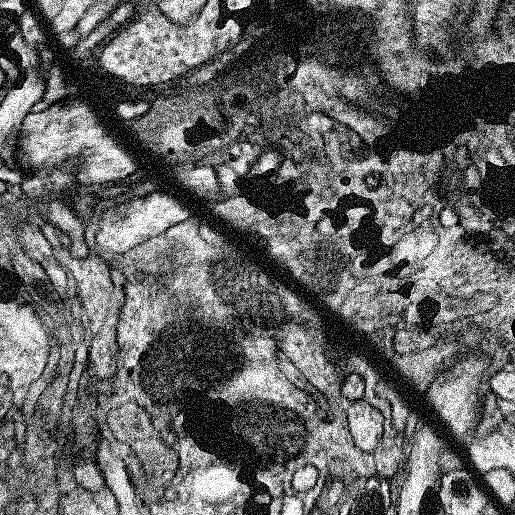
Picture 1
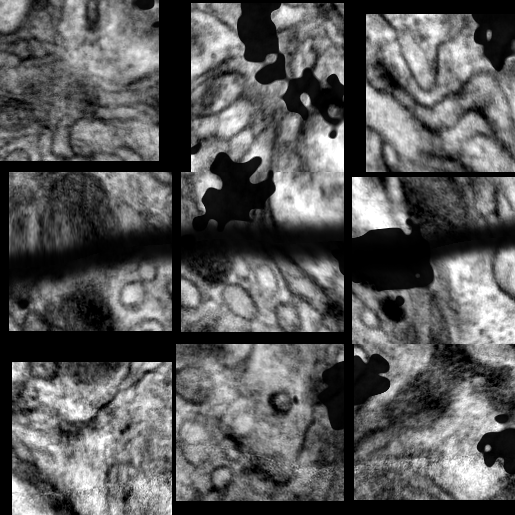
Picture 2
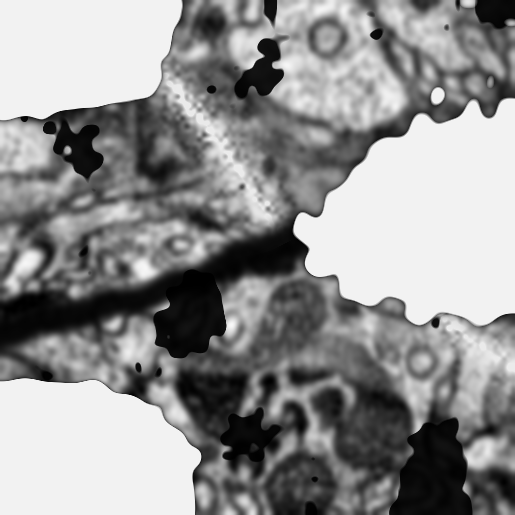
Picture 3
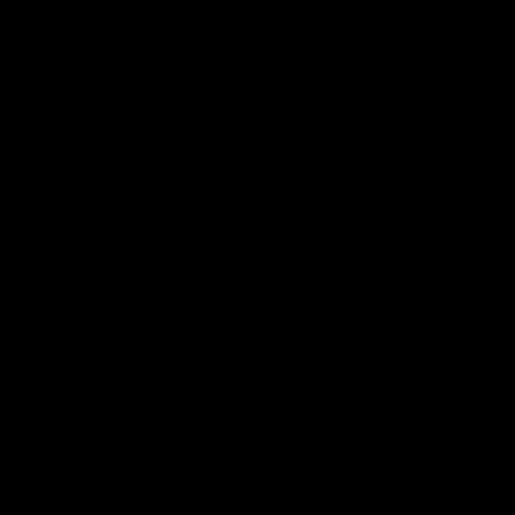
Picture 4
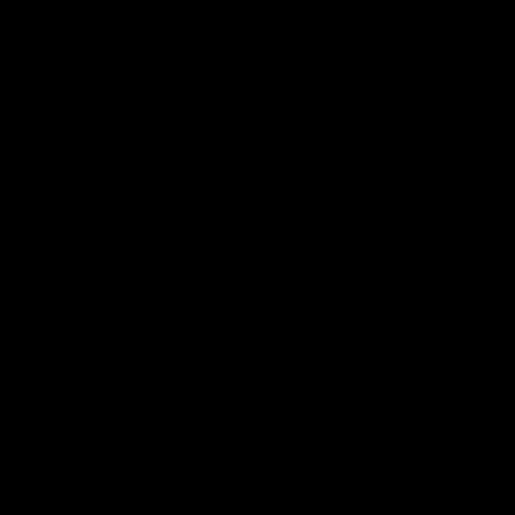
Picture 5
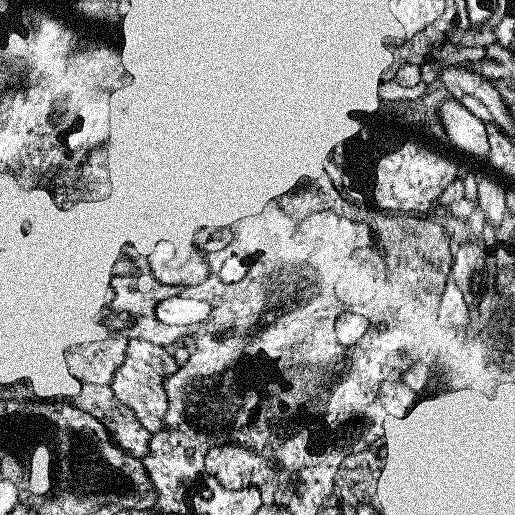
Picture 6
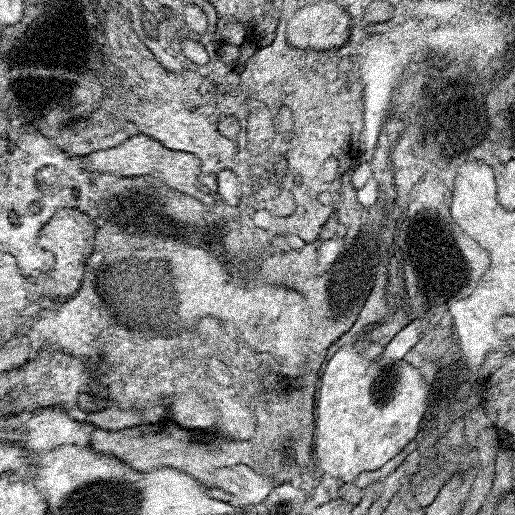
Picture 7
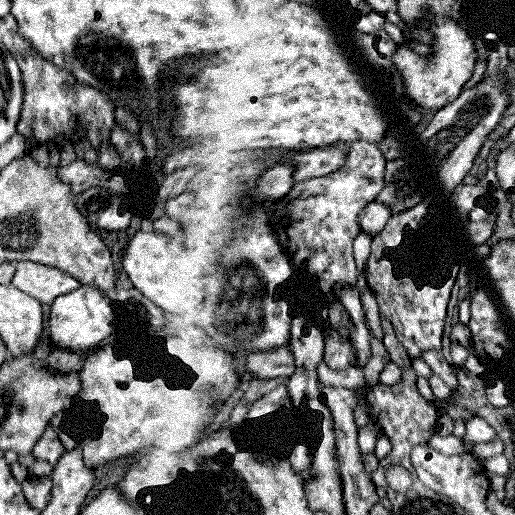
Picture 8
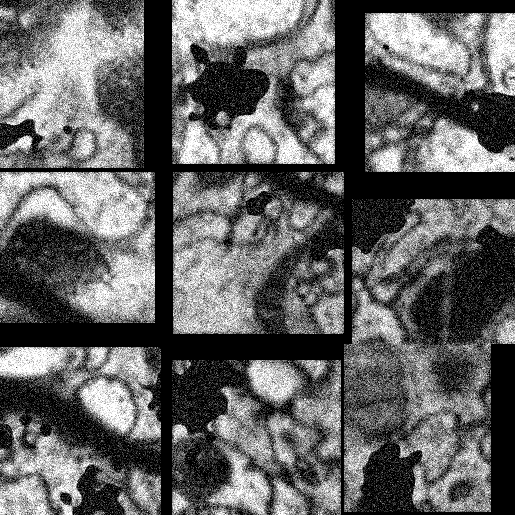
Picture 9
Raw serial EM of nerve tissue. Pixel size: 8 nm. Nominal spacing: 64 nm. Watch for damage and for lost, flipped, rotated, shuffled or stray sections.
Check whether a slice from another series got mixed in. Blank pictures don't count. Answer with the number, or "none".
8

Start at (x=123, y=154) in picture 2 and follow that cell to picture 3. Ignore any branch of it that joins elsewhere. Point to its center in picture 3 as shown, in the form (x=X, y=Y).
(x=444, y=392)

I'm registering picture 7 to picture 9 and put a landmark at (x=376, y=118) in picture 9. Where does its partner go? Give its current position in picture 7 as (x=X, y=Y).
(x=416, y=487)

